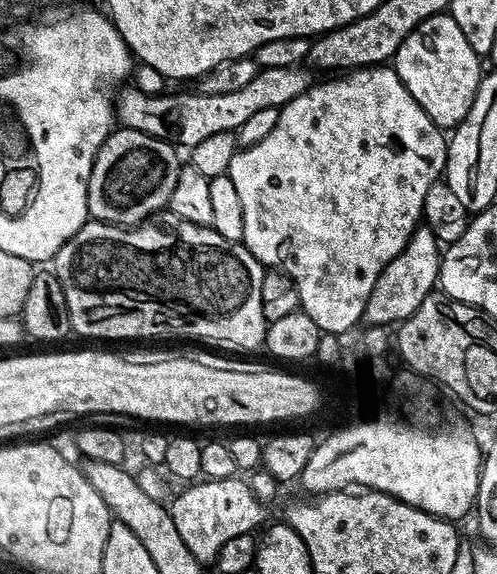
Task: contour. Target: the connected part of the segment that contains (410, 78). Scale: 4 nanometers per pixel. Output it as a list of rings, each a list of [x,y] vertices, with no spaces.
[[[438,16],[428,17],[408,34],[408,38],[404,38],[404,42],[400,42],[392,61],[392,71],[402,79],[408,94],[412,94],[434,124],[443,130],[453,130],[469,114],[478,86],[473,79],[454,80],[453,70],[442,65],[438,47],[446,40],[446,28],[440,21]]]

